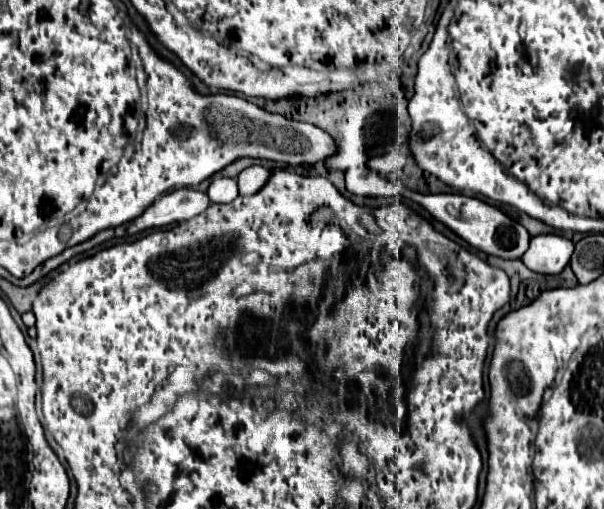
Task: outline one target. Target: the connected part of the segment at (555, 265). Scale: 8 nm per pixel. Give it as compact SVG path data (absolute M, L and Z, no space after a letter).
M539 234L531 238L529 250L521 256L523 264L539 274L559 274L573 254L573 242L557 234Z

